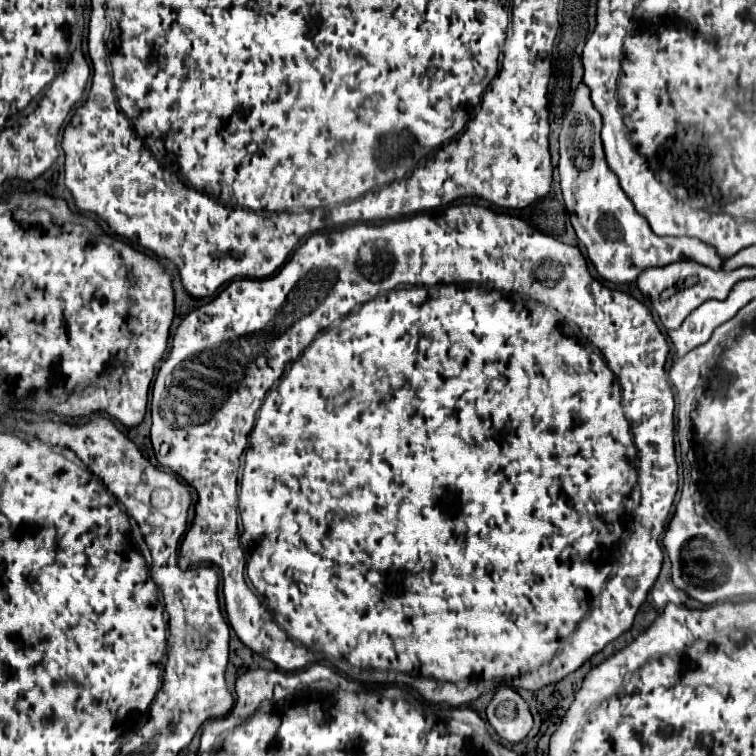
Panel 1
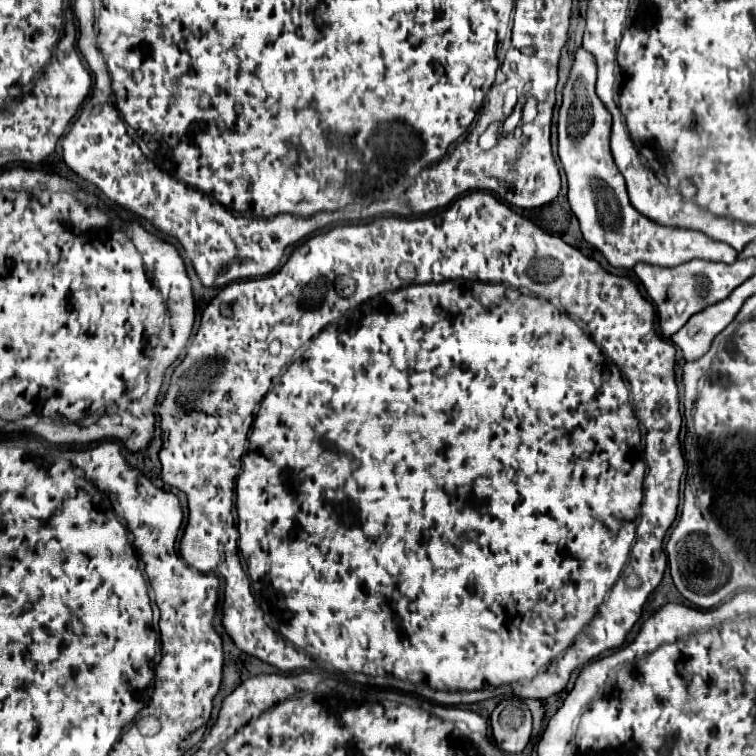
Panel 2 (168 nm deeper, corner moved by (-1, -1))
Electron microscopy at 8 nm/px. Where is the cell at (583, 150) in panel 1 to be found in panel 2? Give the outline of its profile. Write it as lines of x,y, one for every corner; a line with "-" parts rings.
577,49
569,79
563,89
563,105
559,109
559,159
563,163
569,181
569,205
579,219
581,233
587,243
597,247
613,267
631,269
635,263
651,263
661,267
675,267
691,259
733,263
737,251
727,243
717,243
701,231
685,231
681,227
657,227
651,219
645,219
629,201
625,179
613,163
609,149
611,115
605,111
601,99
595,93
597,63
589,51

